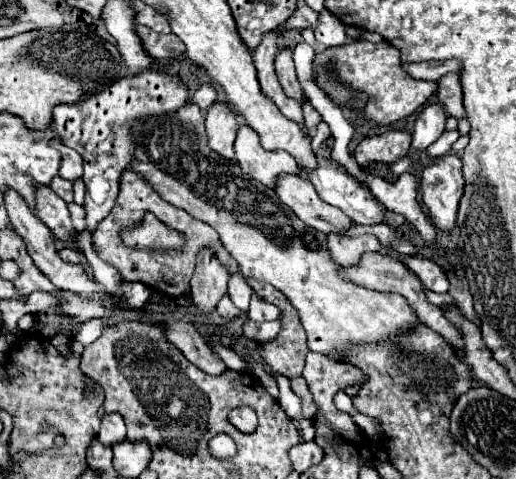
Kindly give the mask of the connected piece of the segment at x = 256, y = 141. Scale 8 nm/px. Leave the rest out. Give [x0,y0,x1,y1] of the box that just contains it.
[234,124,298,186]

